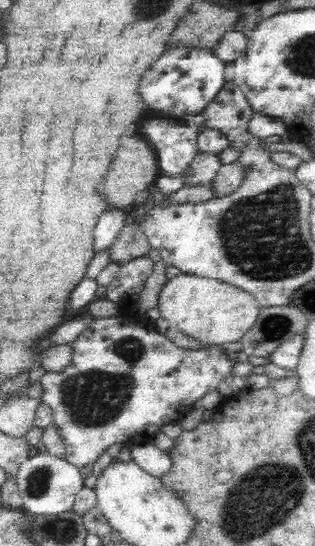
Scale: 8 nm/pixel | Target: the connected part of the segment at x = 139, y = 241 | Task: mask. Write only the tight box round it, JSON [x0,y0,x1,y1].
[111,222,153,264]

